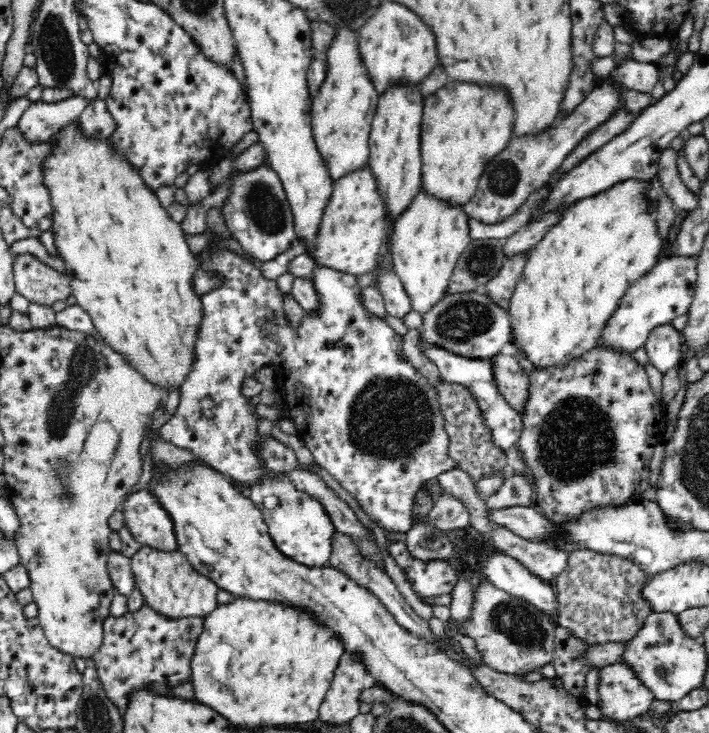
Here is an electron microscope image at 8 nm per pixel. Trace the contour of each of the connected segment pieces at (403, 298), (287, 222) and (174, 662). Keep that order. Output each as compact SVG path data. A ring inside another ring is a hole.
M392 269L380 272L376 281L378 281L376 282L377 286L381 287L384 304L390 316L403 319L413 310L410 304L410 295Z
M266 163L231 176L230 196L222 206L224 226L256 262L274 260L296 240L293 214L280 177Z
M148 604L136 612L129 610L124 616L108 616L104 620L102 646L92 659L109 700L124 712L134 692L147 689L151 682L162 684L168 690L191 682L190 662L204 630L204 620L202 616L169 617Z

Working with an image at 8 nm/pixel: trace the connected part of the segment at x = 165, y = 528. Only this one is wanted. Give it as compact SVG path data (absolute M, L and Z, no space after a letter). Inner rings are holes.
M146 489L128 494L120 509L124 526L136 542L157 549L178 549L170 517Z

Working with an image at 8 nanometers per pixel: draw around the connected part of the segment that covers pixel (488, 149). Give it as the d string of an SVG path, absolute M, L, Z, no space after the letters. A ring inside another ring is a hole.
M450 82L425 96L421 124L422 187L454 203L468 202L486 165L510 146L517 112L506 86Z

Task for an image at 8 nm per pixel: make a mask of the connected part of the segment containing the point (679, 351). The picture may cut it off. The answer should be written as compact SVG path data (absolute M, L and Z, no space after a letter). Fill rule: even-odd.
M662 324L652 329L647 336L646 352L651 362L660 373L671 368L680 368L685 353L682 332L672 324Z

